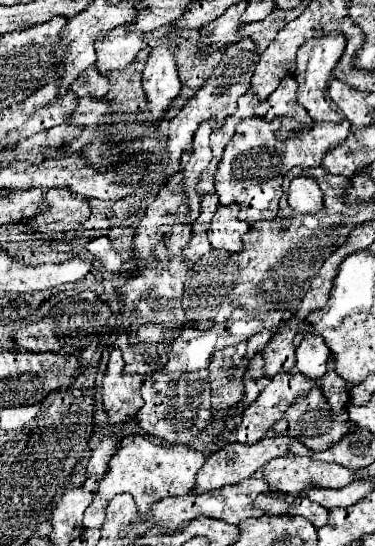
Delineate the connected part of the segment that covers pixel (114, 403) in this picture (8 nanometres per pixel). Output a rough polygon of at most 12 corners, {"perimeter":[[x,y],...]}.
{"perimeter":[[113,350],[101,382],[111,426],[131,422],[143,406],[141,376],[123,374]]}

